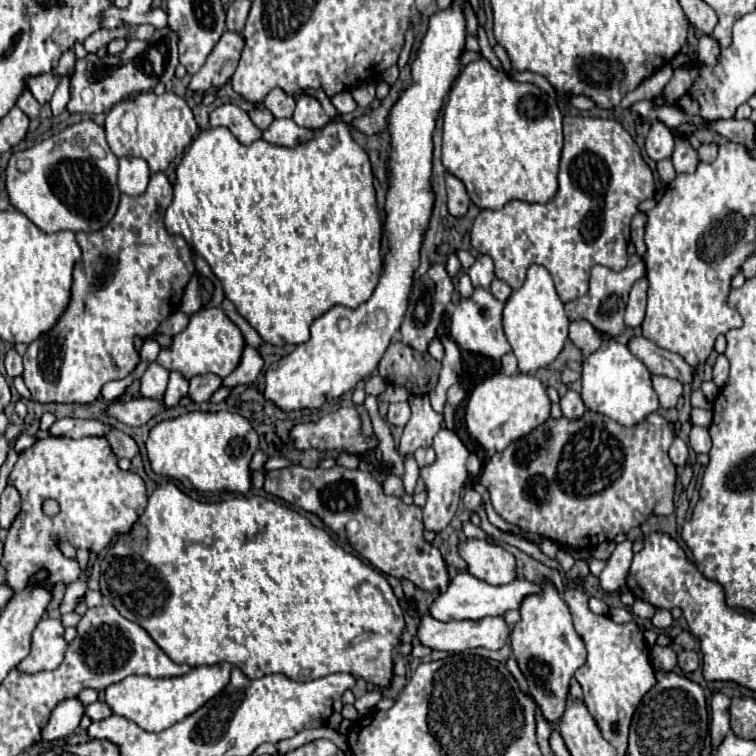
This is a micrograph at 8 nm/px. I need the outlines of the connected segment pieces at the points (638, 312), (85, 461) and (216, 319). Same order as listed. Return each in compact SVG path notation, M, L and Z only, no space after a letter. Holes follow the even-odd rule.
M641 278L641 282L637 282L637 286L633 286L629 302L627 302L625 324L629 328L639 328L643 324L645 300L647 300L647 278Z
M51 436L37 440L29 450L19 454L9 484L21 494L21 512L7 532L1 566L7 570L7 586L15 592L23 590L29 576L41 566L49 568L51 586L59 580L67 584L77 582L81 568L55 548L55 538L69 540L73 546L91 552L101 552L109 546L113 536L129 532L147 506L145 482L137 474L117 468L117 456L111 452L105 438L73 440ZM45 498L55 498L59 502L61 512L55 518L43 514L41 502Z
M201 308L199 312L191 314L189 326L173 336L171 346L161 348L157 362L169 372L179 372L185 380L191 380L199 374L217 374L225 378L237 368L243 344L245 340L239 328L227 318L221 308Z

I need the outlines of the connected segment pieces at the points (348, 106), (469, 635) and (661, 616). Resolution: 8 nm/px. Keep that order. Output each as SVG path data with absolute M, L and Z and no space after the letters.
M349 92L337 94L337 98L331 98L331 102L333 102L333 106L337 108L339 114L349 114L349 112L357 110L357 102L353 100L353 96Z
M423 616L417 626L417 638L421 644L433 648L433 650L447 650L447 652L463 652L469 648L487 648L487 650L499 650L507 644L511 636L511 626L505 622L503 616L493 616L493 618L481 618L477 622L473 620L451 620L451 622L441 622L435 620L433 616Z
M657 610L655 616L651 618L651 622L655 628L669 628L673 624L673 618L671 618L669 610Z

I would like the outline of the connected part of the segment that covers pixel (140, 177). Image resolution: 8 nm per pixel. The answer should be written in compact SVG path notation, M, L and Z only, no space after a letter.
M123 156L119 158L119 190L129 196L139 196L145 192L151 170L143 158Z

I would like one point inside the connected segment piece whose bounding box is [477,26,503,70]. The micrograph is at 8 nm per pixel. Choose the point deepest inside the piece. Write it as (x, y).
(487, 51)

